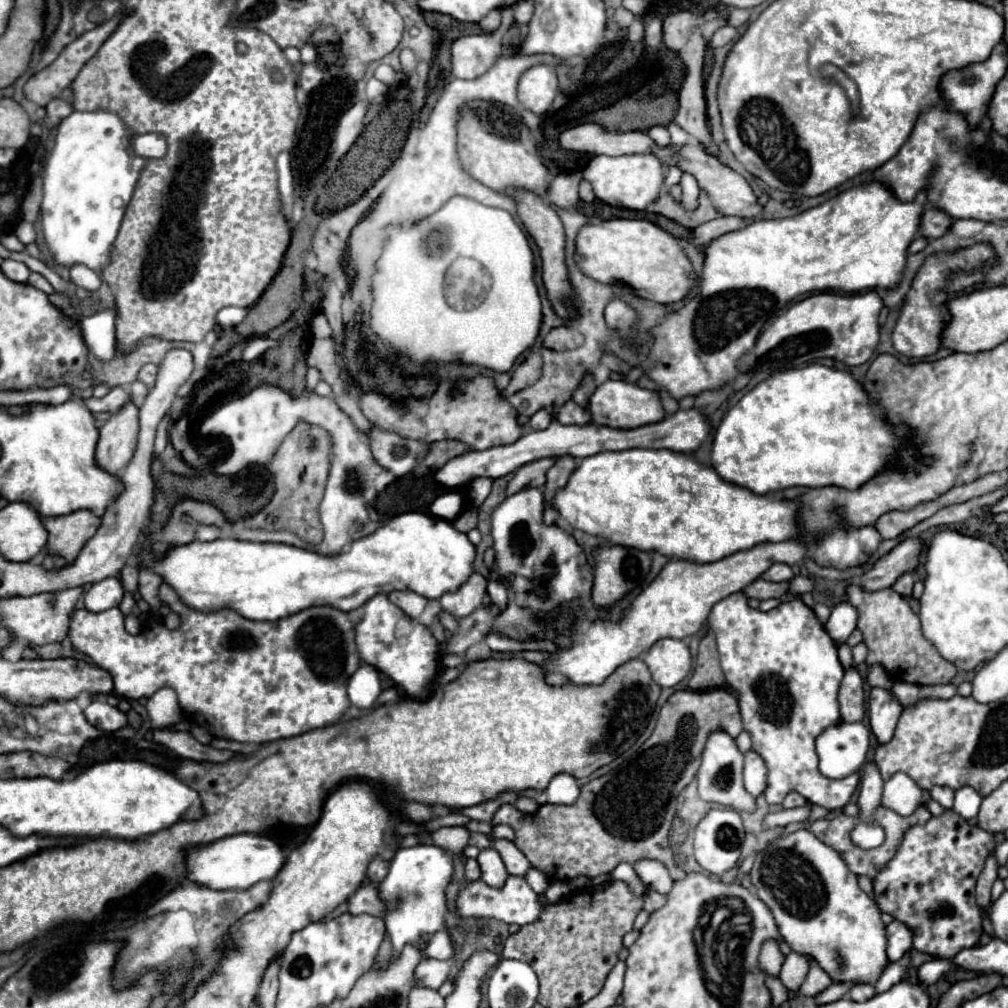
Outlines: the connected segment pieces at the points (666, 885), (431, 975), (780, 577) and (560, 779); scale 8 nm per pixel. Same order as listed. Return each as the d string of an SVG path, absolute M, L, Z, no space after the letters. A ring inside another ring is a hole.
M641 859L641 861L635 861L635 863L633 863L633 869L635 869L635 873L641 877L641 881L643 881L649 889L659 891L659 893L669 893L669 891L671 891L673 879L671 879L667 867L665 867L661 861Z
M423 959L415 971L415 979L417 985L423 987L431 987L431 989L439 989L447 975L449 975L449 967L453 965L453 959L449 961L435 961L435 959Z
M775 563L771 565L763 575L761 575L765 581L775 581L775 583L781 583L781 581L789 581L793 577L791 573L791 567L785 565L785 563Z
M557 775L553 783L545 791L541 791L535 801L539 805L553 803L553 805L573 805L579 799L579 785L571 775Z

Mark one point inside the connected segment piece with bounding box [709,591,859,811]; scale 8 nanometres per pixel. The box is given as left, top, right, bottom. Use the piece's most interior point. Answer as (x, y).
(782, 664)

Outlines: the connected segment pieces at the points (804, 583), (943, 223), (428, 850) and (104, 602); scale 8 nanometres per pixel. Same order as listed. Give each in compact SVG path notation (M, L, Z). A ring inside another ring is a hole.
M793 577L789 581L789 593L793 593L793 595L803 595L811 589L813 589L813 581L807 577Z
M927 205L921 217L921 231L927 239L937 239L951 231L951 223L953 223L951 215L947 215L943 209Z
M415 845L401 847L393 861L389 875L379 883L381 897L385 901L397 901L395 909L385 917L387 933L393 943L393 955L401 951L405 943L423 947L421 933L433 933L445 929L445 887L453 875L453 859L447 849L437 845Z
M107 577L107 579L91 585L91 589L85 593L85 609L93 611L93 613L101 613L111 607L117 607L121 603L121 599L123 599L123 587L121 587L119 579Z

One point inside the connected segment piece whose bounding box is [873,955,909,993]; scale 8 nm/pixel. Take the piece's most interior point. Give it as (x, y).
(893, 974)

